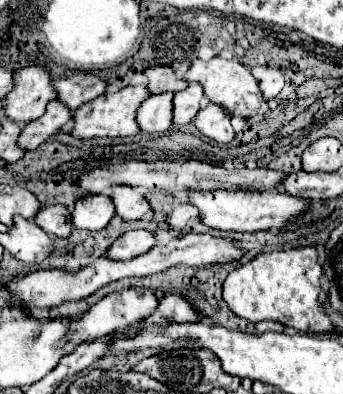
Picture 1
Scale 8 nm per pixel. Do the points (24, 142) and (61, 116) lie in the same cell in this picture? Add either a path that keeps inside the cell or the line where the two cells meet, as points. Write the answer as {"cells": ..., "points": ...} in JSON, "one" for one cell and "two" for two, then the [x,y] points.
{"cells":"one","points":[[27,134],[41,129]]}

